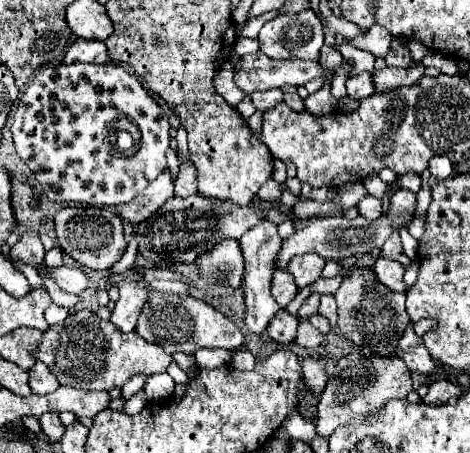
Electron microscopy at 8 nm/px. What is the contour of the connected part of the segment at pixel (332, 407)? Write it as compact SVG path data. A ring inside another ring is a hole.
M352 351L350 355L342 357L334 373L318 401L318 421L316 421L316 433L320 437L330 437L334 429L346 427L352 419L364 417L364 415L376 415L390 399L406 399L408 393L414 391L412 387L412 375L402 363L402 359L394 357L366 357L358 351Z

